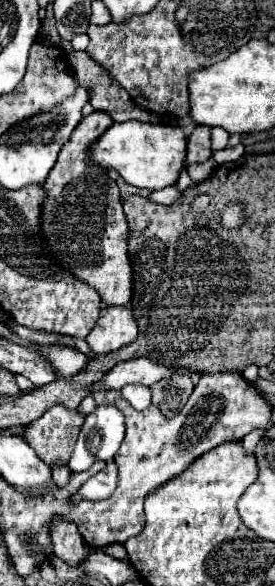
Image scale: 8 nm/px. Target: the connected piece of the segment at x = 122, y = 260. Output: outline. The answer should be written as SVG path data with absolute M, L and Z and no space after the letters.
M93 111L73 129L71 139L63 145L55 167L43 183L47 195L41 207L41 233L53 259L79 281L95 287L105 305L127 305L131 299L131 265L127 257L129 229L119 187L115 181L107 179L103 167L87 159L87 145L111 125L111 115Z

